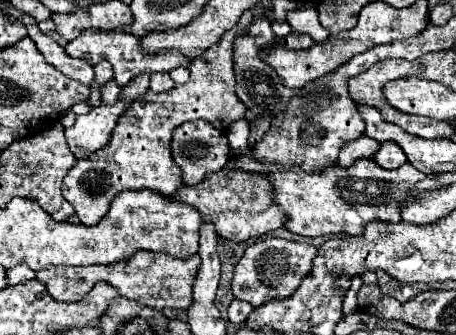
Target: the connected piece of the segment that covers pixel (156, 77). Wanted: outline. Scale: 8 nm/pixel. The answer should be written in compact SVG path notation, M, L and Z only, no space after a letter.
M155 72L151 74L151 86L149 86L153 92L165 92L165 90L171 90L175 88L175 82L171 80L171 76L167 72Z

